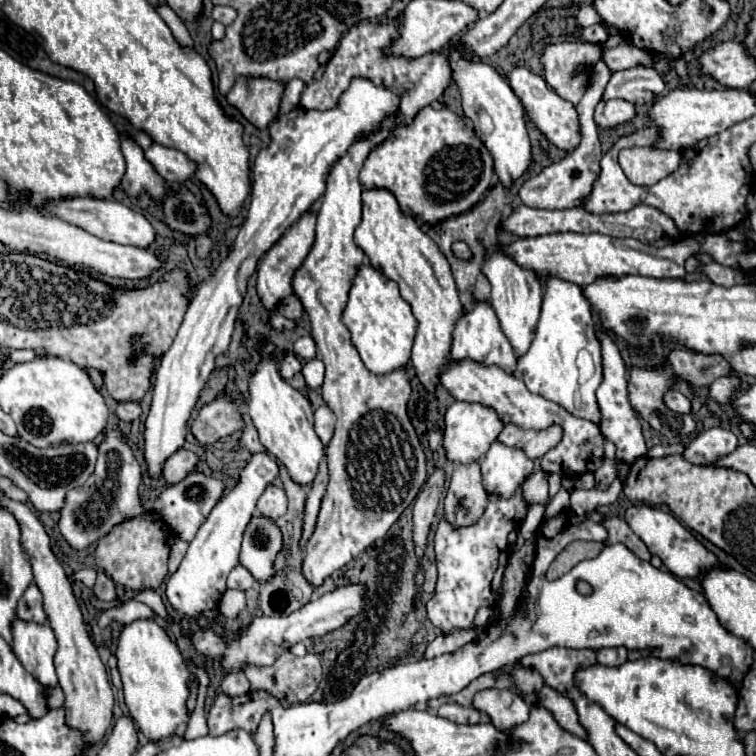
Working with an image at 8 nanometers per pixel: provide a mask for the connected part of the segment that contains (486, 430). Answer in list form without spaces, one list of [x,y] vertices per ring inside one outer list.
[[[455,401],[447,413],[445,413],[445,449],[447,457],[451,461],[461,461],[461,463],[471,463],[481,459],[489,445],[497,439],[505,423],[501,417],[497,417],[495,409],[489,409],[487,405],[481,403],[467,403],[467,401]]]

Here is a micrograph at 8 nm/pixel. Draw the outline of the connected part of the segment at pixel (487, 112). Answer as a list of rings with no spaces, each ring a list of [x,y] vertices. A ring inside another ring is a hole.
[[[459,45],[449,53],[449,65],[453,71],[451,79],[461,93],[463,113],[473,121],[477,137],[485,143],[485,147],[493,155],[495,171],[499,175],[501,185],[509,189],[515,179],[519,179],[523,173],[529,171],[531,165],[531,141],[525,127],[523,105],[519,97],[513,93],[511,85],[505,81],[505,77],[499,75],[489,63],[469,57],[463,45]]]

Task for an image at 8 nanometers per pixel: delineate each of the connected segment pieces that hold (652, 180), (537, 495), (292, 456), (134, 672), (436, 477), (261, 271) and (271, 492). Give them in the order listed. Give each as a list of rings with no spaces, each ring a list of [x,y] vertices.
[[[629,147],[621,149],[619,165],[635,185],[655,185],[679,167],[681,151],[661,147]]]
[[[535,471],[531,477],[525,479],[523,483],[523,497],[525,501],[531,503],[547,503],[547,473],[545,471]]]
[[[259,337],[255,347],[261,359],[255,367],[255,373],[249,377],[249,415],[259,431],[261,443],[271,455],[277,457],[277,461],[281,461],[287,467],[291,479],[299,485],[311,485],[319,461],[325,455],[323,443],[313,429],[311,401],[281,377],[279,359],[273,343]]]
[[[137,619],[123,627],[117,641],[115,657],[123,681],[125,705],[135,725],[149,739],[161,739],[171,733],[181,737],[189,719],[185,699],[189,695],[187,679],[191,677],[191,673],[183,663],[179,645],[155,621]]]
[[[435,469],[433,475],[429,475],[427,483],[423,485],[421,493],[415,499],[413,507],[413,537],[415,537],[415,547],[417,555],[423,555],[425,543],[427,543],[427,533],[429,527],[435,519],[435,511],[443,493],[443,483],[445,483],[445,471]]]
[[[307,211],[299,221],[295,221],[285,233],[283,237],[263,255],[263,261],[257,269],[257,293],[261,297],[261,303],[263,307],[273,315],[277,311],[277,305],[289,297],[293,293],[291,289],[291,279],[293,279],[293,273],[299,269],[299,265],[303,263],[303,259],[307,257],[313,241],[315,241],[315,219],[317,219],[317,213],[315,211]]]
[[[269,485],[265,489],[265,493],[257,501],[257,513],[261,513],[263,517],[269,517],[269,519],[277,519],[285,511],[287,511],[285,491],[279,489],[279,487],[275,487],[275,485]]]

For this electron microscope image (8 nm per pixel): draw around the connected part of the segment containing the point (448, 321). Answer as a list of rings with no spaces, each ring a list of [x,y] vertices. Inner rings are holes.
[[[385,189],[363,191],[363,219],[355,231],[355,243],[365,251],[375,269],[397,281],[403,299],[409,301],[419,323],[411,363],[425,389],[433,391],[437,387],[437,377],[449,357],[453,327],[463,313],[451,267],[445,255],[435,245],[435,241],[417,227],[411,217],[405,217],[399,211],[393,193]]]

